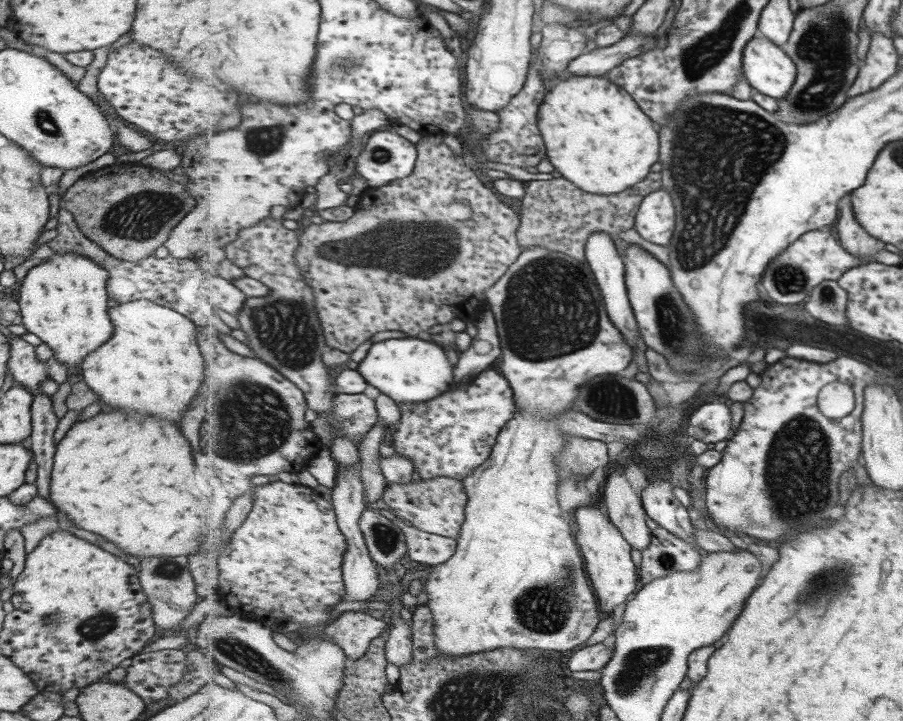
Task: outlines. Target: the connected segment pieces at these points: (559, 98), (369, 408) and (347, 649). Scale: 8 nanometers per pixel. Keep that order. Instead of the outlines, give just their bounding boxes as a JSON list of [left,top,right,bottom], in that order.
[[540,75,659,195],[333,394,380,446],[315,611,387,660]]

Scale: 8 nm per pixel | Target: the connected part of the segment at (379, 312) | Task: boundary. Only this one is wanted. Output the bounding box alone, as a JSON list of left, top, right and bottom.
[298,136,524,354]

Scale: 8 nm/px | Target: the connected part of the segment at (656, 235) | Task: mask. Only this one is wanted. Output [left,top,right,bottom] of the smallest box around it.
[633,190,677,247]

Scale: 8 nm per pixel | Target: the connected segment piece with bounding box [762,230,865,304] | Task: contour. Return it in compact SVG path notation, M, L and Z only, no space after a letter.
M812 230L798 238L768 266L762 278L767 294L779 304L799 304L812 290L826 280L838 281L846 272L865 264L861 256L851 254L831 232Z

